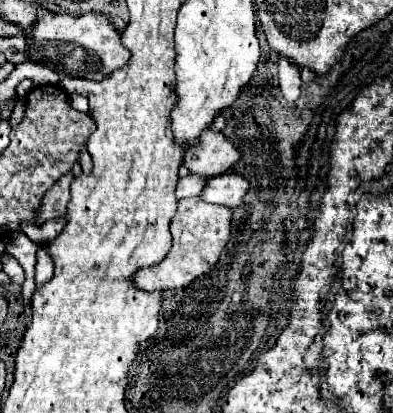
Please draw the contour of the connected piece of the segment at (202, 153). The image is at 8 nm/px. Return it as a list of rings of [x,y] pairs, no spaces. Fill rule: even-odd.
[[[208,129],[200,135],[200,143],[186,151],[184,163],[192,173],[216,177],[230,171],[240,161],[240,157],[242,153],[228,137],[224,137],[224,133]]]

